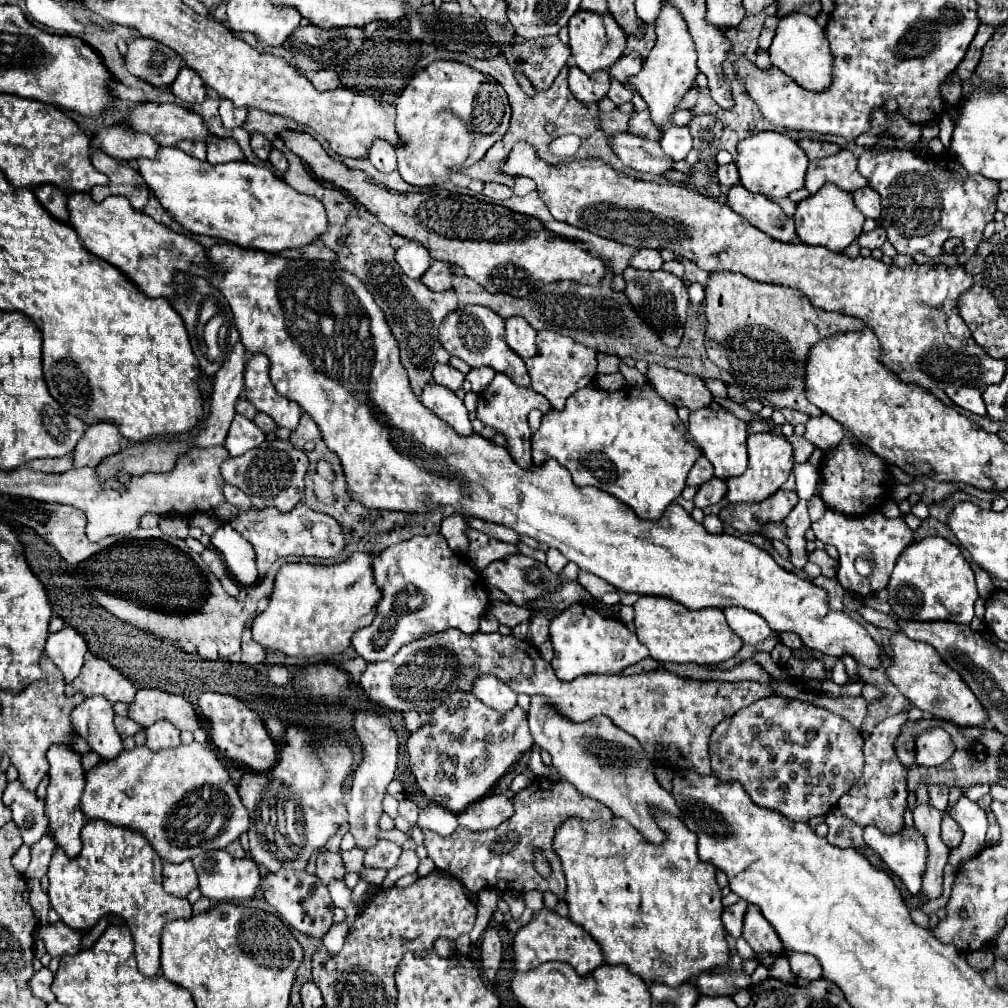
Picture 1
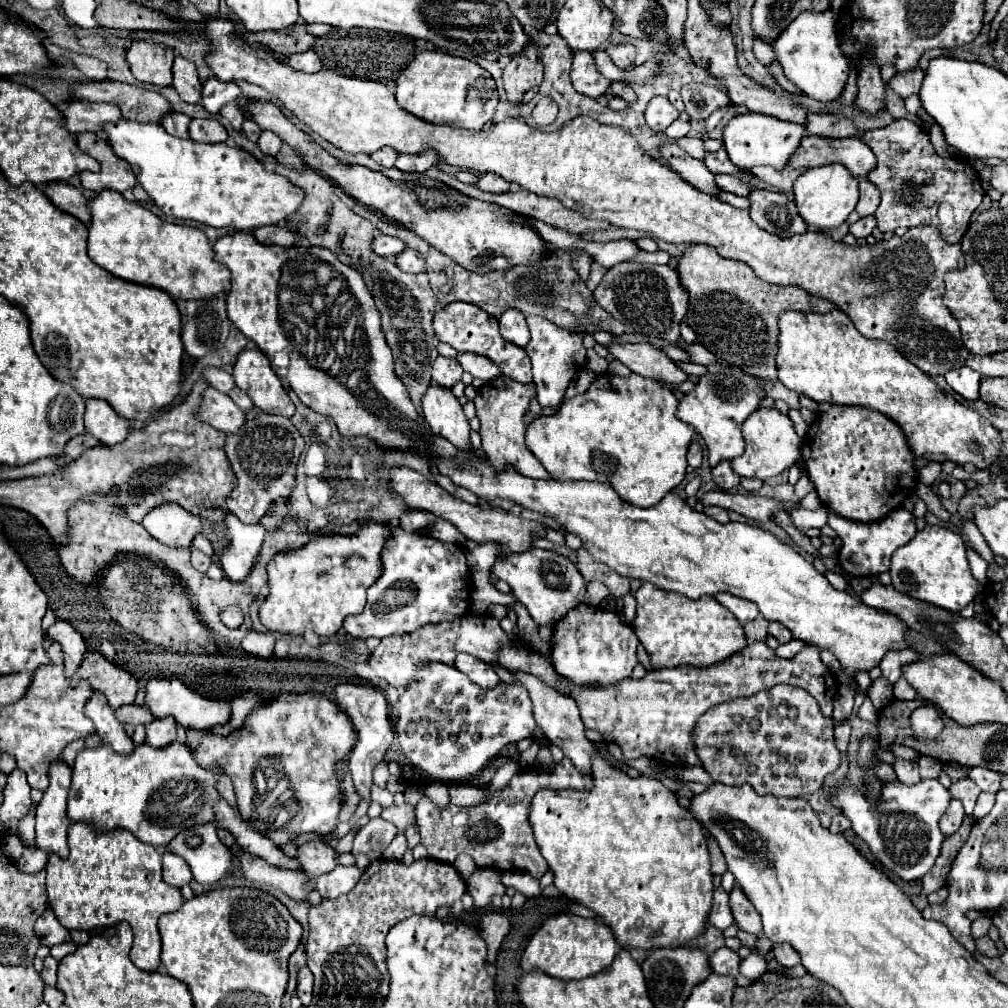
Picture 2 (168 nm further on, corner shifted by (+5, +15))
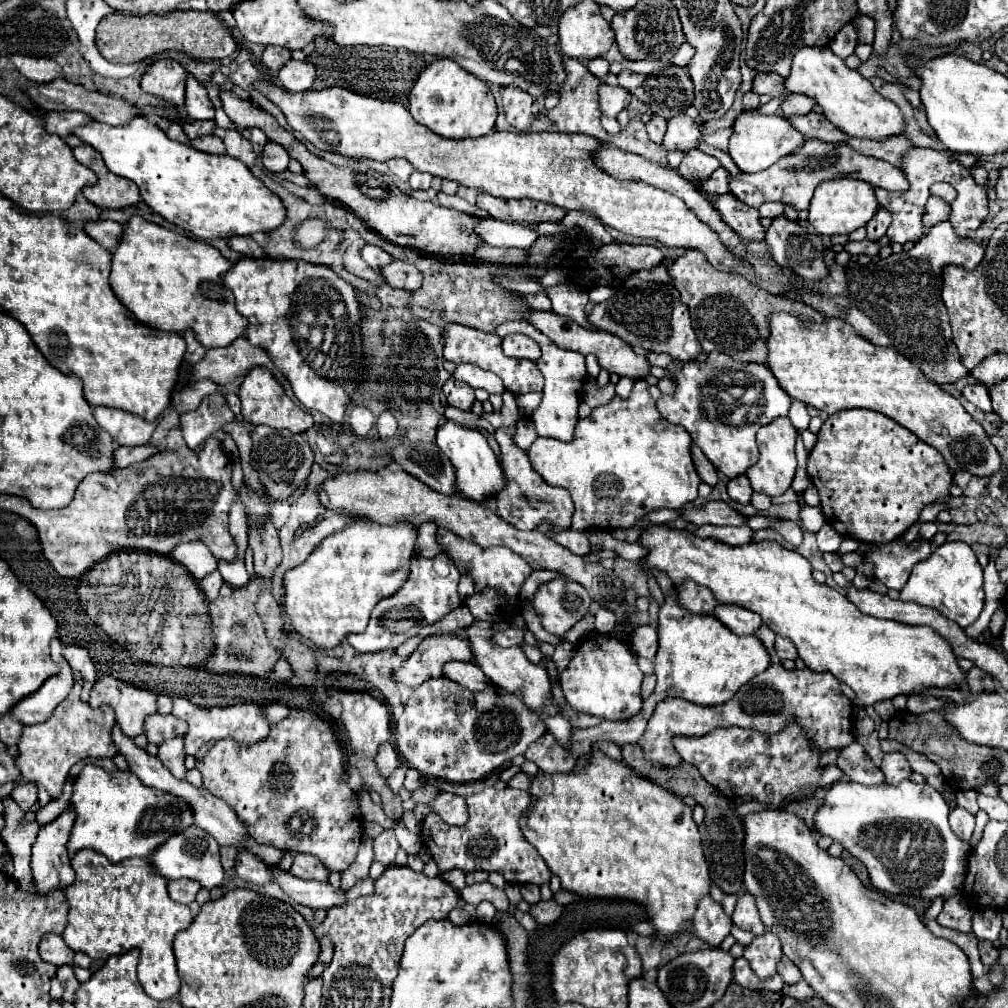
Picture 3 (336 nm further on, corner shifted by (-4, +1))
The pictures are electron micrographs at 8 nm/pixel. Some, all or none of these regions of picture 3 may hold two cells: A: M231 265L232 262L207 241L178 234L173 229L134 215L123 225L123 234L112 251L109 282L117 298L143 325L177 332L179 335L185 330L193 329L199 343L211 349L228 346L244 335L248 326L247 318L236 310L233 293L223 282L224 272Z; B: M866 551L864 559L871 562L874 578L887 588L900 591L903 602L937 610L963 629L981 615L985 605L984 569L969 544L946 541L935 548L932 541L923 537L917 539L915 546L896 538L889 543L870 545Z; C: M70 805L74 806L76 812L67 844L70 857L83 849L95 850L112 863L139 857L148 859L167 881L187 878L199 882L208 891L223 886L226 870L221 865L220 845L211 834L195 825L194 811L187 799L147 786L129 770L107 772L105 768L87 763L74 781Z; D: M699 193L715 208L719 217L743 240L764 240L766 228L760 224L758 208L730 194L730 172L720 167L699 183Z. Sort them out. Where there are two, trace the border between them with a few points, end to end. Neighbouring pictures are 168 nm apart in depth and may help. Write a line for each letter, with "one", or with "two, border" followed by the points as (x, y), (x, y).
A: one
B: two, border (935, 548), (911, 569), (900, 591)
C: two, border (194, 825), (169, 837), (150, 856), (150, 859)
D: two, border (699, 188), (709, 193), (729, 192)

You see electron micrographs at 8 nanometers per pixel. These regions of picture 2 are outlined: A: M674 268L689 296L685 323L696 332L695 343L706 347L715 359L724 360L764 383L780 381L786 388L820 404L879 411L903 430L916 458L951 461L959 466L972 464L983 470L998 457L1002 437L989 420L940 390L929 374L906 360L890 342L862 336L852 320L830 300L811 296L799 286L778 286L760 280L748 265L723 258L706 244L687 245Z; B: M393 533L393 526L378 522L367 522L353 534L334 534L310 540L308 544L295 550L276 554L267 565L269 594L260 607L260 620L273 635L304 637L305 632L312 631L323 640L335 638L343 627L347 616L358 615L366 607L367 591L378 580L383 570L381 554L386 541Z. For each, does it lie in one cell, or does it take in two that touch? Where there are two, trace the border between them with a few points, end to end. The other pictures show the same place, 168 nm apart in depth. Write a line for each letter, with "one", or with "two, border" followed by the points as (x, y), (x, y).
A: two, border (835, 307), (822, 313), (787, 310), (777, 317), (778, 333), (775, 365), (778, 380)
B: one

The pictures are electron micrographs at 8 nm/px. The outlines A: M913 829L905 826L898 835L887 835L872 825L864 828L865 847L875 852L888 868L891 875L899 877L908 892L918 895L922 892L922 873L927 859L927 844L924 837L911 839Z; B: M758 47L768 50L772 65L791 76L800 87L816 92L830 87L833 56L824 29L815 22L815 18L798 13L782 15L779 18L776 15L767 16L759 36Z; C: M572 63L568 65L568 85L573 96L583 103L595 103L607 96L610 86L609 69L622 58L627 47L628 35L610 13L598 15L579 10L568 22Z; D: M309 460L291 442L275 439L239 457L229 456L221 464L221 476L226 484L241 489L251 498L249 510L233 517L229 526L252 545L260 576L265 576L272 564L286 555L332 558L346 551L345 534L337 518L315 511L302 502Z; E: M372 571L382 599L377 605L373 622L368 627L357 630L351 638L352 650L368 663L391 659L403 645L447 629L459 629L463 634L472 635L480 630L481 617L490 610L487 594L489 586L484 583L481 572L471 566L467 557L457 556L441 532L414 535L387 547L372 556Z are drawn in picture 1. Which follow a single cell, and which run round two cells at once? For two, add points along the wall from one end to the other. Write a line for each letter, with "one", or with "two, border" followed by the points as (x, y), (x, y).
A: one
B: two, border (779, 18), (774, 34), (768, 49)
C: two, border (572, 63), (588, 74), (597, 70), (605, 70), (607, 72)
D: two, border (301, 502), (297, 502), (286, 511), (280, 511), (275, 507), (257, 508), (251, 506)
E: one

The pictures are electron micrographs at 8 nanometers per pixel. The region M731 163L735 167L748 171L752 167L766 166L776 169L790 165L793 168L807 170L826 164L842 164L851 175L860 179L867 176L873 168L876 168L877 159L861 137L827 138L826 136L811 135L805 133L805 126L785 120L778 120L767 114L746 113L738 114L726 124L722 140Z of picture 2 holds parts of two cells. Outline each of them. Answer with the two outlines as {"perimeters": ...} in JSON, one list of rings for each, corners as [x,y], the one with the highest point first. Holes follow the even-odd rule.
{"perimeters":[[[[746,111],[728,121],[723,130],[721,142],[731,163],[737,168],[746,171],[758,166],[781,169],[789,165],[790,158],[800,147],[804,133],[805,126],[801,124],[778,120],[774,116],[767,116],[767,114]]],[[[804,133],[800,147],[794,152],[789,160],[790,166],[802,170],[835,163],[842,164],[848,169],[851,175],[860,179],[867,176],[868,172],[871,172],[873,168],[876,168],[877,159],[874,152],[872,152],[872,149],[861,140],[860,136],[834,139],[827,138],[826,136],[822,137],[811,135],[810,133]]]]}

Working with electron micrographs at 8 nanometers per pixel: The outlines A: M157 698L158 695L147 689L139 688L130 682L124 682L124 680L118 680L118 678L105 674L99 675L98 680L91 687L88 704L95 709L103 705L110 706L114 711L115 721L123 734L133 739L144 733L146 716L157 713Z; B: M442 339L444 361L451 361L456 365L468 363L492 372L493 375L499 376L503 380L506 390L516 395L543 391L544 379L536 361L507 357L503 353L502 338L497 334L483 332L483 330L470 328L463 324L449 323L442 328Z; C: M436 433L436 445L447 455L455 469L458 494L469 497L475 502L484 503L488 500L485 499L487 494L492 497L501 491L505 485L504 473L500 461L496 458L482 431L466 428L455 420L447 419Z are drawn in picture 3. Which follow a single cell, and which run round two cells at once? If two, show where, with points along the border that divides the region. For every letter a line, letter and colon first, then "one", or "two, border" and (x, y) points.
A: one
B: one
C: one

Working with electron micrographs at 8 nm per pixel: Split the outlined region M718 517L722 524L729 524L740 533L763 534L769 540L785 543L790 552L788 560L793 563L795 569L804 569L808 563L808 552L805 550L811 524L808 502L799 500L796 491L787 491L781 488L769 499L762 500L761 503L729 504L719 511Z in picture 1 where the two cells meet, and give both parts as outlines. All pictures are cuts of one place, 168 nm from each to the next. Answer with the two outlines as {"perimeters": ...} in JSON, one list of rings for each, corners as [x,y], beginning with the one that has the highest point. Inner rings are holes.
{"perimeters":[[[[779,489],[761,503],[729,504],[718,513],[722,524],[729,524],[740,533],[764,534],[764,528],[787,519],[799,497],[796,491]]],[[[800,500],[791,510],[787,519],[781,523],[775,523],[764,528],[764,537],[769,540],[782,541],[789,548],[788,560],[793,563],[795,569],[804,569],[808,563],[808,552],[805,550],[810,531],[810,515],[808,502]]]]}

